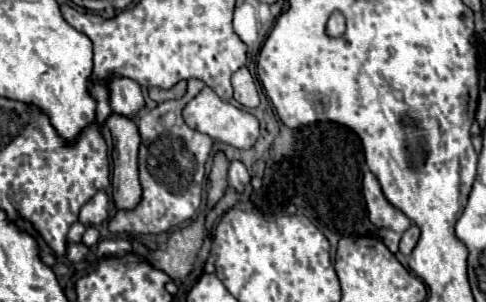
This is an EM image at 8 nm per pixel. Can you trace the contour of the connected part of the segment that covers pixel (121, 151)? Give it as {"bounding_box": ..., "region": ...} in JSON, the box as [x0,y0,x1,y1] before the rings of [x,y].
{"bounding_box":[107,114,143,210],"region":[[[111,114],[107,126],[113,136],[113,200],[117,210],[133,210],[143,196],[137,176],[139,132],[135,120]]]}

